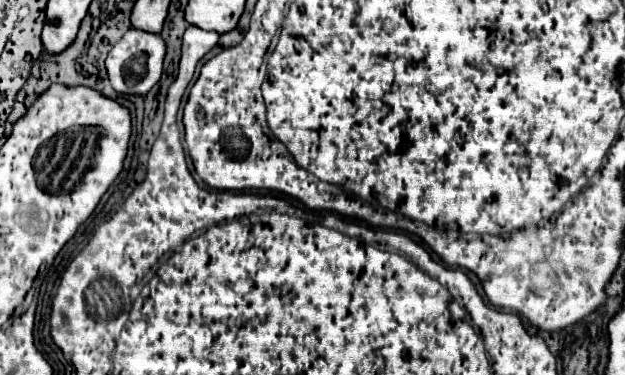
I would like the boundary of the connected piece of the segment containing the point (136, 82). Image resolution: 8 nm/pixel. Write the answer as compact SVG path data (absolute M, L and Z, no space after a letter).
M128 29L124 37L112 47L106 59L108 79L114 91L122 95L142 95L144 97L158 83L162 75L164 53L166 53L166 45L160 35L138 31L138 29Z

